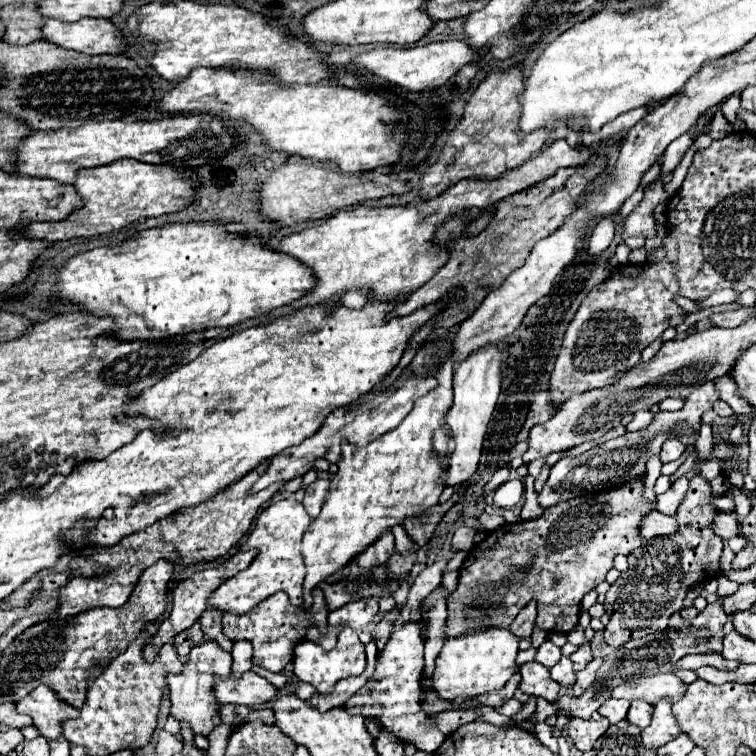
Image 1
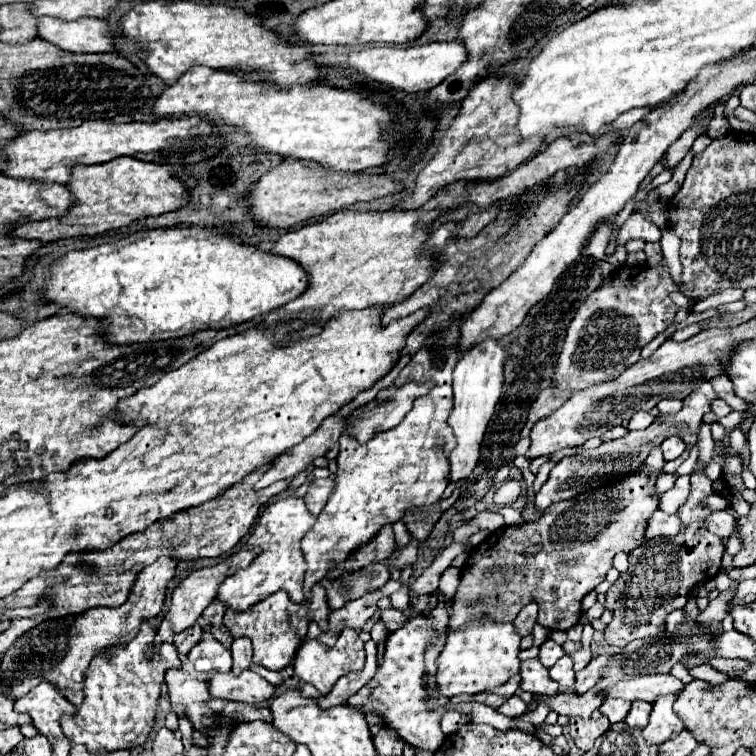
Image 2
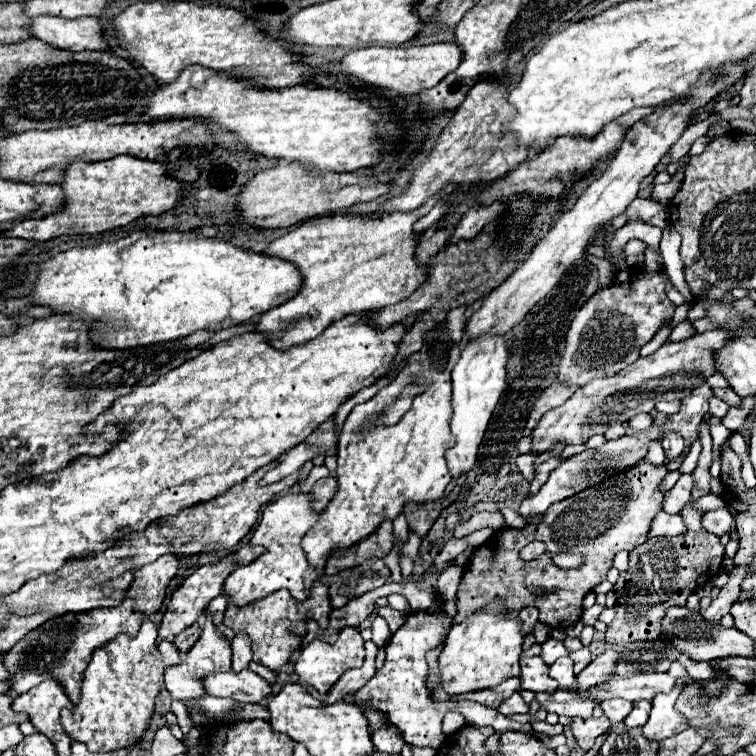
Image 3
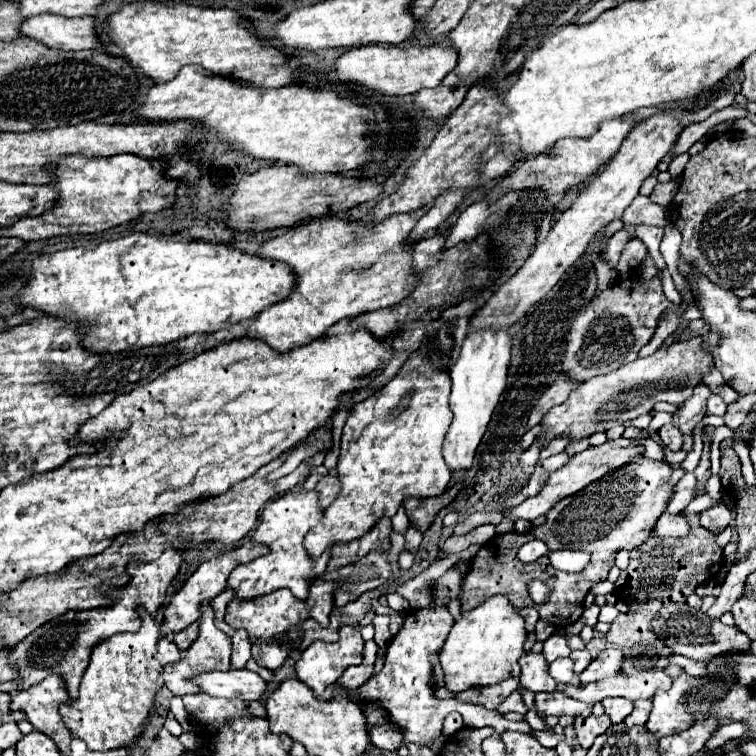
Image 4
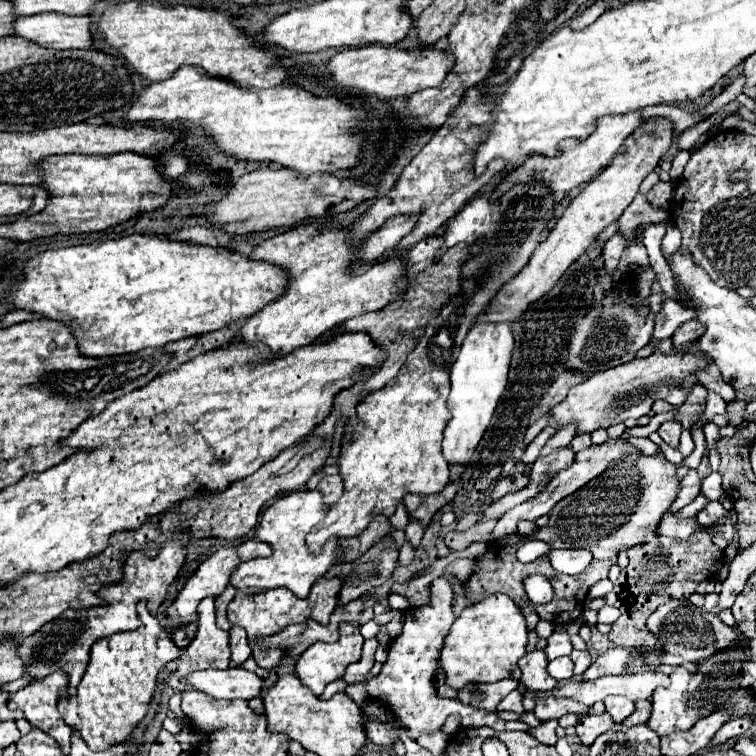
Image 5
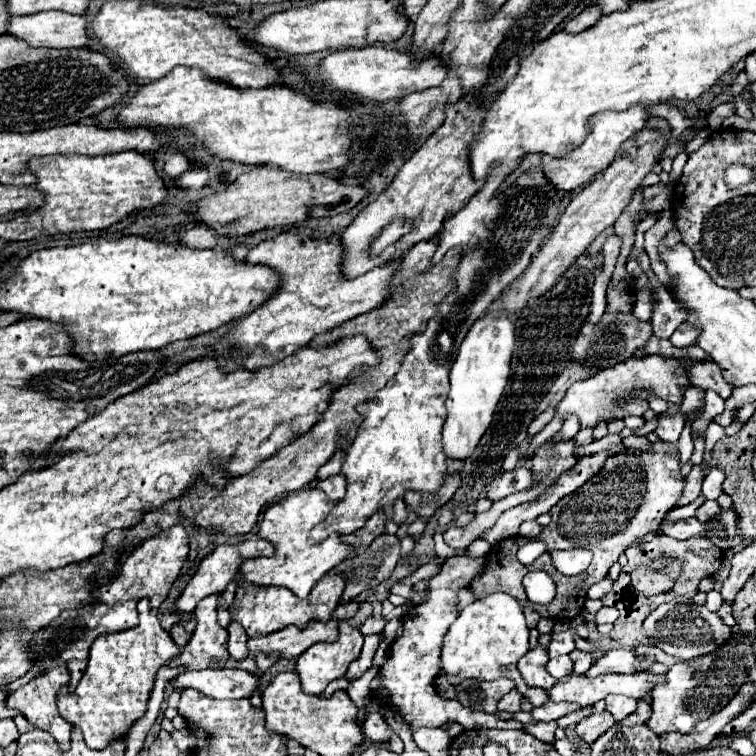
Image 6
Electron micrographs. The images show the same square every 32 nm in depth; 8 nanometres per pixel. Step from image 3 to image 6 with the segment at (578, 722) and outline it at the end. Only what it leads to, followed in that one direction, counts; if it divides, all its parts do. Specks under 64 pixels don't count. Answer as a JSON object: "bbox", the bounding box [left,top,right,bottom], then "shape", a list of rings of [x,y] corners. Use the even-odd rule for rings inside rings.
{"bbox":[576,712,614,744],"shape":[[[602,712],[602,714],[590,714],[586,718],[582,718],[576,724],[576,734],[586,742],[592,744],[600,734],[604,734],[610,726],[614,724],[614,718],[610,712]]]}

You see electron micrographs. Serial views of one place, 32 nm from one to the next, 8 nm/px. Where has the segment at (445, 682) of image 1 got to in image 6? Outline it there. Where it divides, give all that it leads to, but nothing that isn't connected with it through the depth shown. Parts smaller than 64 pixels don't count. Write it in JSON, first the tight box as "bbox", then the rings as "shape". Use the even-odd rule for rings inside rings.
{"bbox":[442,594,548,704],"shape":[[[490,594],[482,600],[468,604],[456,622],[450,626],[448,634],[444,636],[442,648],[442,670],[446,672],[452,686],[462,684],[468,678],[474,680],[498,680],[498,678],[512,678],[526,698],[532,704],[544,704],[548,694],[538,688],[528,688],[516,668],[520,656],[528,652],[528,626],[522,614],[520,602],[516,602],[510,594]]]}

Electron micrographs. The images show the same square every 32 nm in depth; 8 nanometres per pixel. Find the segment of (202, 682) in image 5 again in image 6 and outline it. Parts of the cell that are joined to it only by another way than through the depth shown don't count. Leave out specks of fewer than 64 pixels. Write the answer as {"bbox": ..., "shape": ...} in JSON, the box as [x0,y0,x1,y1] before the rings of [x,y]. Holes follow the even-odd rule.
{"bbox":[178,668,260,698],"shape":[[[208,668],[192,670],[178,676],[180,688],[194,688],[210,698],[250,698],[260,680],[256,674],[230,668]]]}

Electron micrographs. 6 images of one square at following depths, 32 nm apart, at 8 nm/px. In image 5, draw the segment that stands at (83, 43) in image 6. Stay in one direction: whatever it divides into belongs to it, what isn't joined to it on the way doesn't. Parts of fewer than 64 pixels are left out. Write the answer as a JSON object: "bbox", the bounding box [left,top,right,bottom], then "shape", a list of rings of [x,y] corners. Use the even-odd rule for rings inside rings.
{"bbox":[16,12,92,50],"shape":[[[56,12],[18,18],[16,36],[28,38],[44,48],[56,50],[82,50],[92,48],[90,16],[64,16]]]}

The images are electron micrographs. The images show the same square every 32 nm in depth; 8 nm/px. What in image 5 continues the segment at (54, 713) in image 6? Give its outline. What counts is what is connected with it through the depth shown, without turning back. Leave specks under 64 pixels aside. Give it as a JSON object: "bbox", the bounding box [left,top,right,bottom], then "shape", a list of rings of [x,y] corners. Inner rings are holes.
{"bbox":[8,670,72,754],"shape":[[[58,670],[46,676],[44,680],[32,682],[26,688],[18,690],[16,694],[10,696],[10,702],[8,702],[10,710],[22,710],[26,720],[34,728],[50,734],[58,742],[64,754],[68,754],[70,750],[72,728],[68,728],[60,720],[56,706],[60,698],[68,696],[66,688],[68,688],[68,678],[64,676],[64,672]]]}

